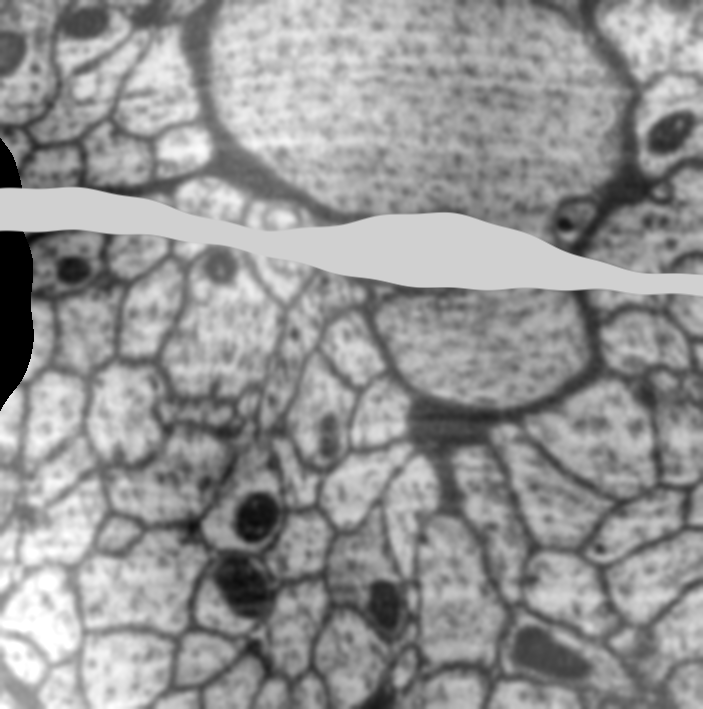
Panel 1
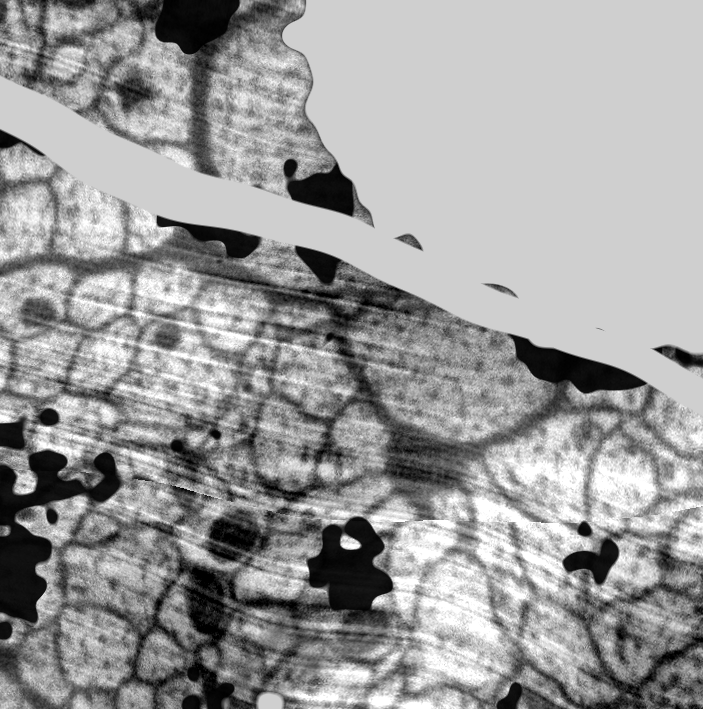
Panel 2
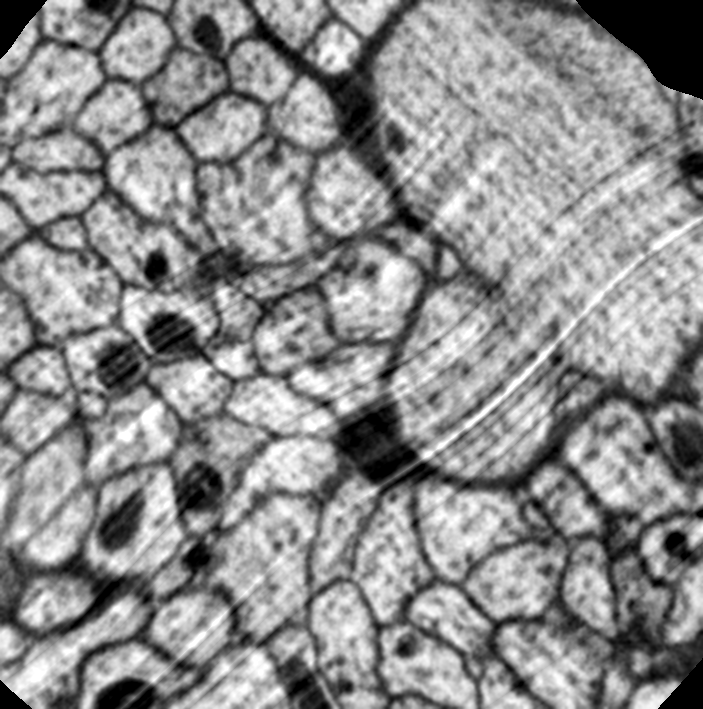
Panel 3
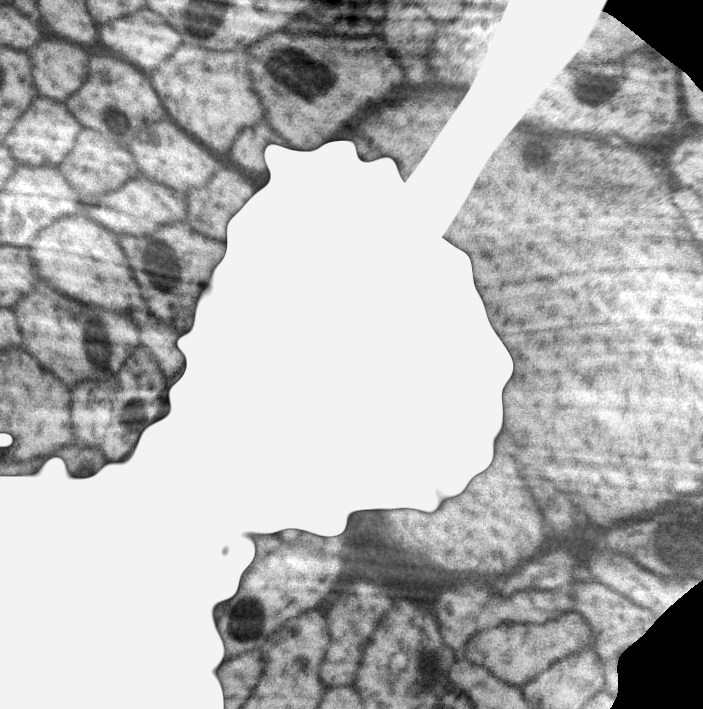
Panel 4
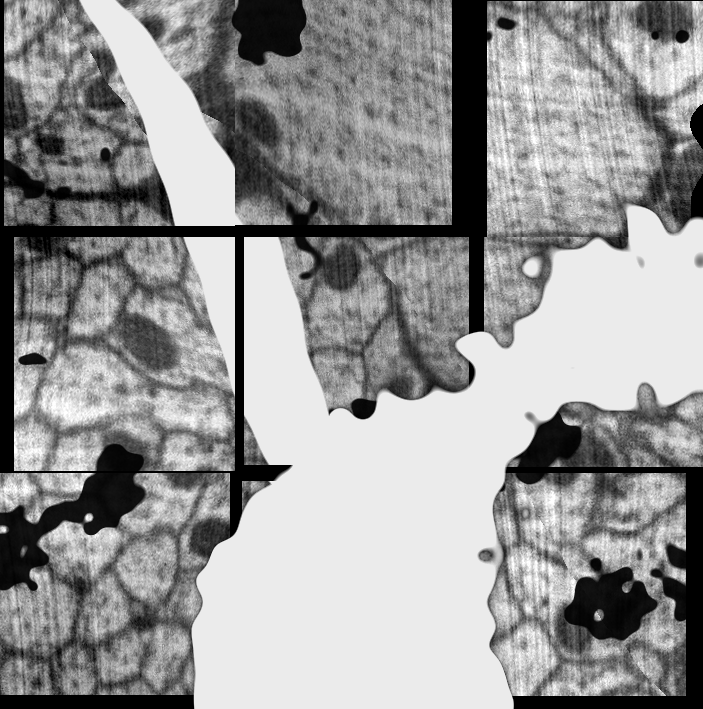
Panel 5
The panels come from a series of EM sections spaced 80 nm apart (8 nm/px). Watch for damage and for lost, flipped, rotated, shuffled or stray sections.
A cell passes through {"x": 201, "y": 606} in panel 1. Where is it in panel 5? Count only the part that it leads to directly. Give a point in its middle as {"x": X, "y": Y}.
{"x": 148, "y": 571}

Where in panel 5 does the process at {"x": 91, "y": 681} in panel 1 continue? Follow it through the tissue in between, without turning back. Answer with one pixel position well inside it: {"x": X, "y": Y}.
{"x": 34, "y": 612}

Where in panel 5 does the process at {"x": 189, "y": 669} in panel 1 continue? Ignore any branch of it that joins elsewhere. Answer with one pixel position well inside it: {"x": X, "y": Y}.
{"x": 106, "y": 609}

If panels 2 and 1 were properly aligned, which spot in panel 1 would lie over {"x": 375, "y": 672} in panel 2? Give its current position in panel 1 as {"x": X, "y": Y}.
{"x": 398, "y": 647}

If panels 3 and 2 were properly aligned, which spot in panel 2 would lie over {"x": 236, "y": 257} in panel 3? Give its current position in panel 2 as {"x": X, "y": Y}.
{"x": 198, "y": 421}

